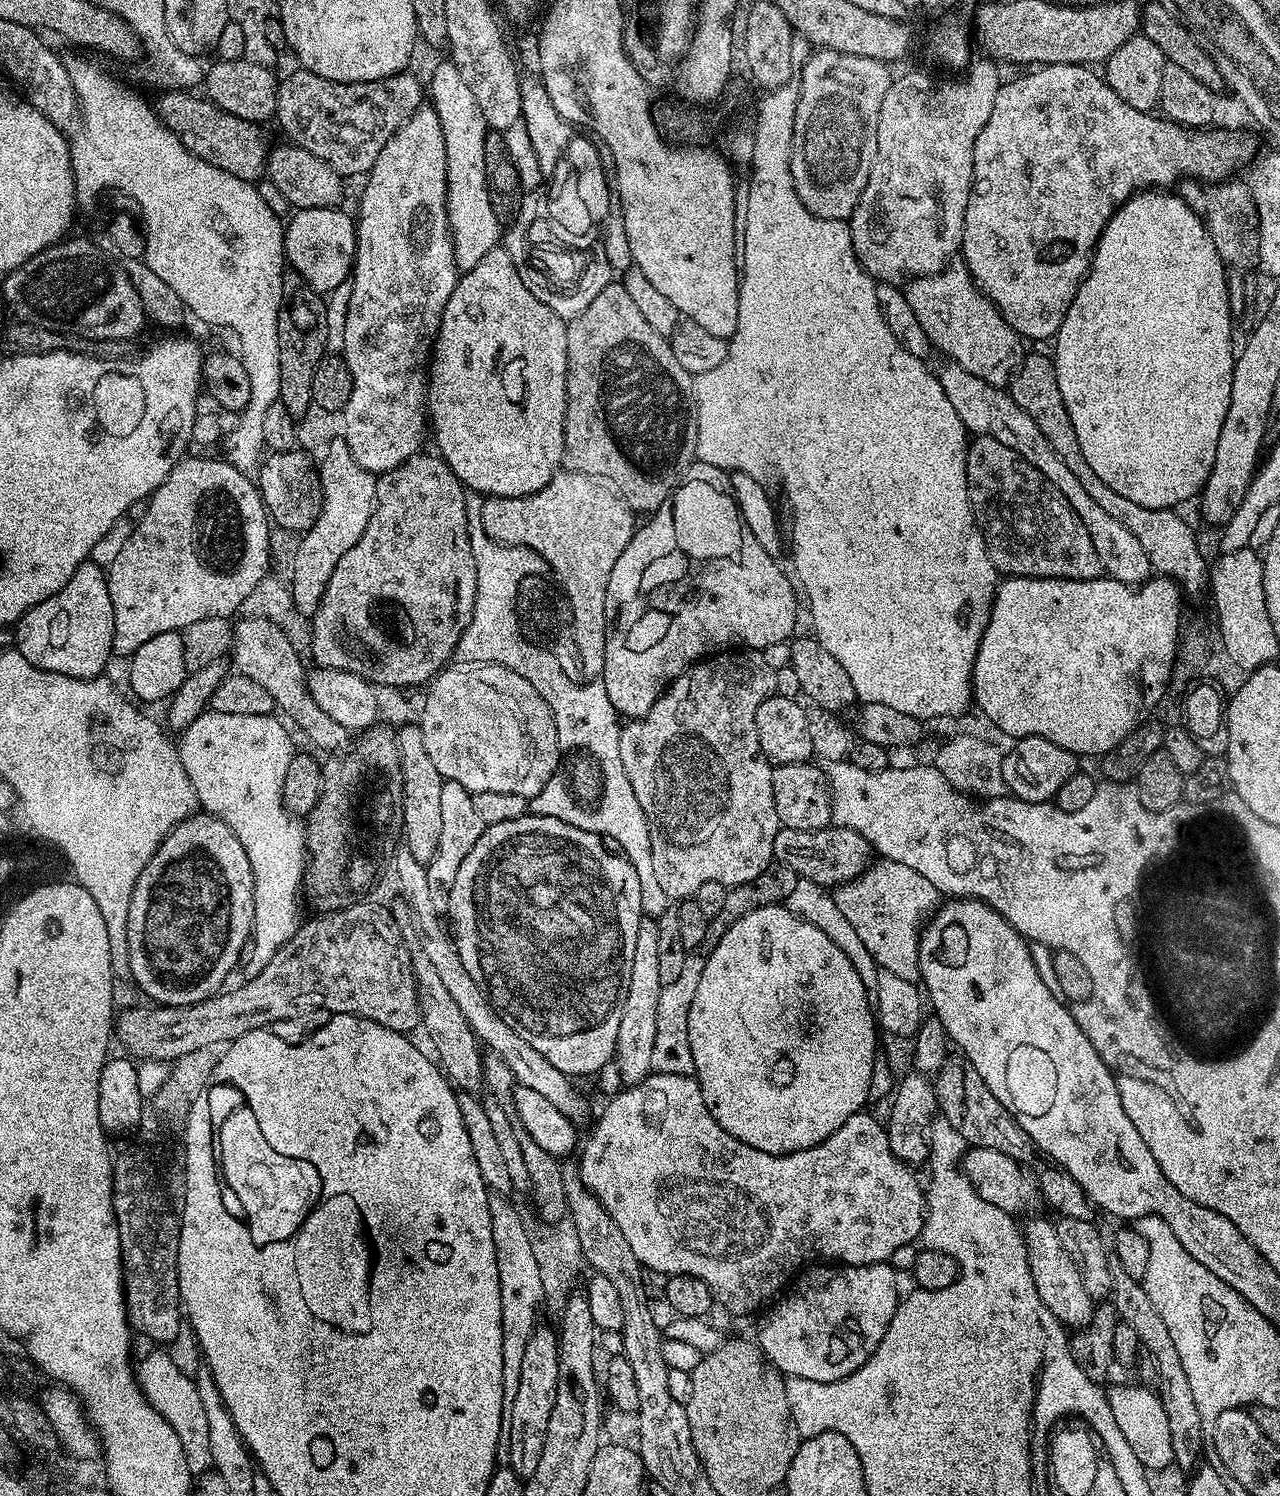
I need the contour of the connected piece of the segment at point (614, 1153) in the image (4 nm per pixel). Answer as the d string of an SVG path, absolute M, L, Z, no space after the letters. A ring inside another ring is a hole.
M652 1072L645 1080L638 1084L625 1087L625 1092L620 1092L604 1109L600 1112L600 1117L596 1120L596 1126L592 1133L589 1134L588 1140L593 1144L593 1148L581 1147L578 1152L578 1167L582 1182L589 1188L593 1194L600 1200L600 1205L608 1211L610 1218L614 1218L614 1222L618 1222L618 1230L622 1230L622 1235L626 1237L626 1242L630 1242L630 1250L634 1250L634 1258L638 1258L638 1262L644 1268L653 1268L659 1272L666 1272L669 1276L697 1276L700 1280L706 1282L706 1286L712 1292L713 1301L717 1305L720 1304L728 1312L733 1312L736 1316L744 1316L747 1312L752 1312L755 1308L760 1308L788 1279L791 1281L816 1256L816 1252L820 1256L825 1256L825 1261L835 1262L837 1265L843 1266L846 1264L883 1264L891 1261L894 1250L898 1250L898 1246L906 1246L921 1239L924 1230L924 1214L926 1211L926 1192L916 1181L916 1176L909 1165L904 1164L896 1155L894 1150L890 1150L890 1138L888 1137L888 1129L883 1123L880 1124L872 1116L867 1116L867 1111L861 1110L855 1112L850 1118L846 1118L846 1122L842 1122L842 1126L838 1126L838 1130L834 1130L834 1134L830 1134L830 1138L826 1138L818 1146L807 1148L801 1152L791 1152L785 1156L775 1156L774 1154L766 1154L762 1150L754 1150L754 1146L746 1146L746 1142L738 1142L738 1138L734 1138L734 1134L726 1134L726 1130L722 1130L722 1126L718 1126L718 1122L714 1122L714 1118L710 1114L710 1110L706 1110L706 1102L700 1093L700 1084L696 1080L695 1075L679 1076L678 1074L662 1074L661 1072Z

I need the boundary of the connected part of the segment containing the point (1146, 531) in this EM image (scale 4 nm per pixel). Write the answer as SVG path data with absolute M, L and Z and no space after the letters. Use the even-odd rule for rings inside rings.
M1025 355L1023 364L1010 381L1010 395L1014 402L1018 402L1018 406L1022 406L1022 410L1026 410L1026 414L1030 414L1030 418L1034 418L1046 442L1054 446L1054 454L1058 454L1058 458L1062 458L1062 462L1070 466L1070 471L1073 472L1074 478L1078 478L1078 482L1082 482L1086 494L1090 494L1090 498L1094 498L1094 502L1098 502L1098 506L1102 506L1102 510L1106 510L1110 518L1122 522L1122 526L1126 526L1126 530L1130 530L1130 534L1134 534L1134 538L1142 542L1142 546L1148 550L1153 569L1161 577L1175 580L1187 595L1189 592L1190 595L1196 596L1203 588L1205 591L1209 587L1209 561L1204 561L1200 544L1196 541L1191 526L1179 516L1179 511L1138 506L1138 502L1122 498L1118 490L1110 490L1110 486L1106 486L1106 482L1102 482L1098 474L1094 474L1090 462L1086 462L1082 455L1082 446L1078 446L1078 434L1074 434L1066 402L1062 402L1062 390L1058 390L1056 365L1049 357L1047 360L1044 356Z

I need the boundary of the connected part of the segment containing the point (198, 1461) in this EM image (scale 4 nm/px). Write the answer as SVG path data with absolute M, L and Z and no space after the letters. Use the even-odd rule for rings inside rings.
M167 1350L148 1352L134 1368L136 1383L140 1385L142 1394L148 1404L162 1414L178 1434L178 1442L182 1442L182 1454L186 1454L186 1466L193 1474L203 1474L212 1468L210 1454L210 1426L206 1426L206 1410L202 1406L202 1398L198 1398L195 1379L182 1374L174 1366L173 1359Z

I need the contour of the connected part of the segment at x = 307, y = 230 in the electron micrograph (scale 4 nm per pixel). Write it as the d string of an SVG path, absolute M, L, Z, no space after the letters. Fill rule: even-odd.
M339 207L299 209L282 232L282 252L287 263L288 260L292 263L307 287L321 294L331 294L339 284L345 283L356 263L356 220L340 211Z

